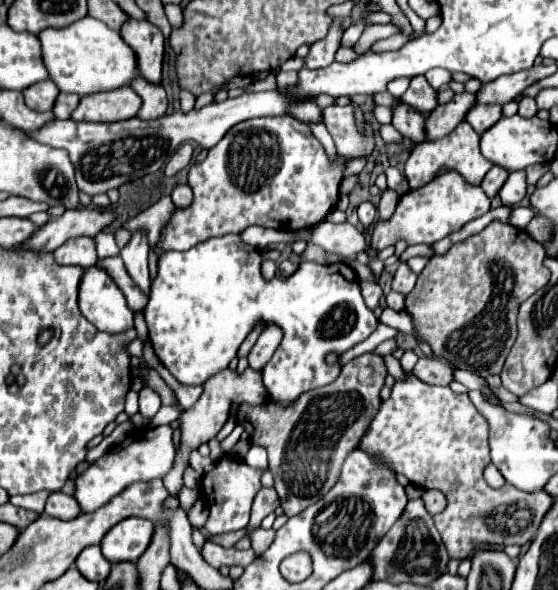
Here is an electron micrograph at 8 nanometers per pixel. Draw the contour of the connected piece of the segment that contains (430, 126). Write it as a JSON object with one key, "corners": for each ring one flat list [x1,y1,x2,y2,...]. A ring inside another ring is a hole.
{"corners":[[457,93,449,103,433,109,425,119,425,141,449,135,467,115,475,101,473,93]]}

